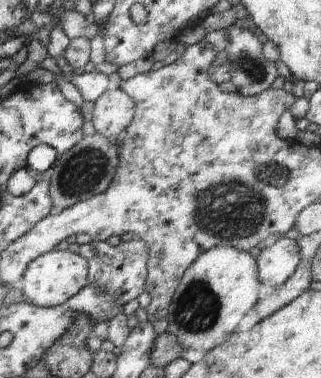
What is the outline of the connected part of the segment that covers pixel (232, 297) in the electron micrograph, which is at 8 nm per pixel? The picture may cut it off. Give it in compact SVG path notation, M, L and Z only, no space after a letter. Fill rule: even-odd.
M222 245L206 251L186 271L168 315L168 333L176 335L184 349L204 354L216 349L218 339L236 332L244 317L260 300L259 264L250 253L230 245Z

